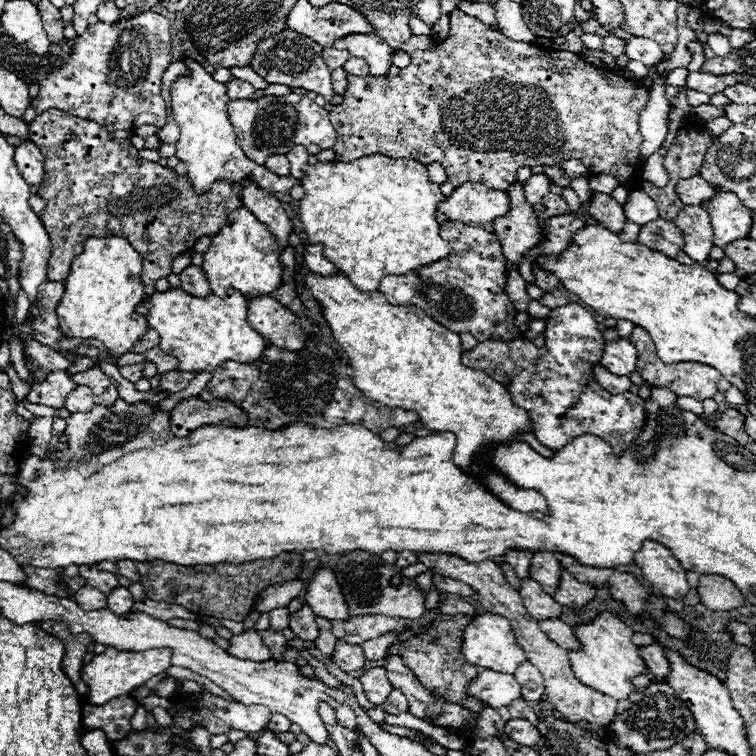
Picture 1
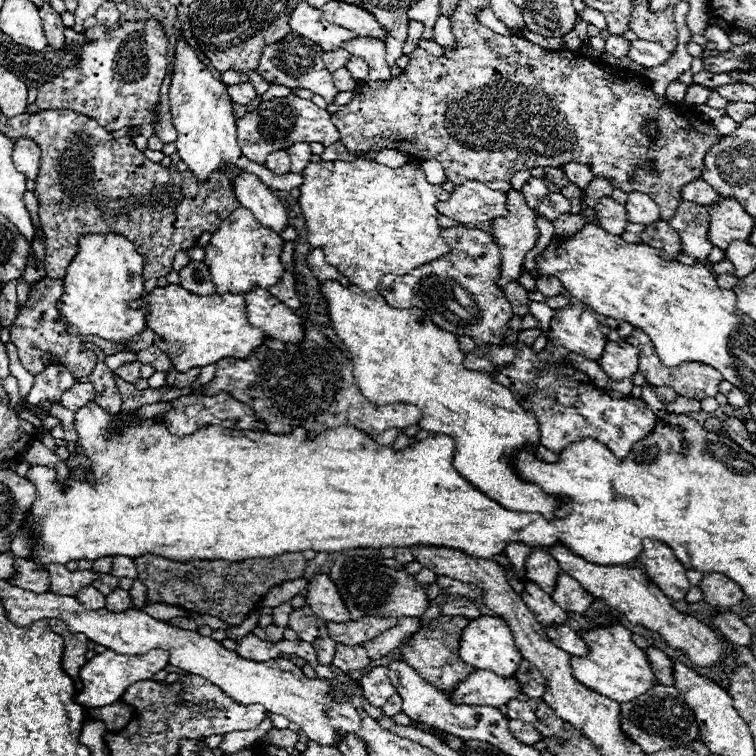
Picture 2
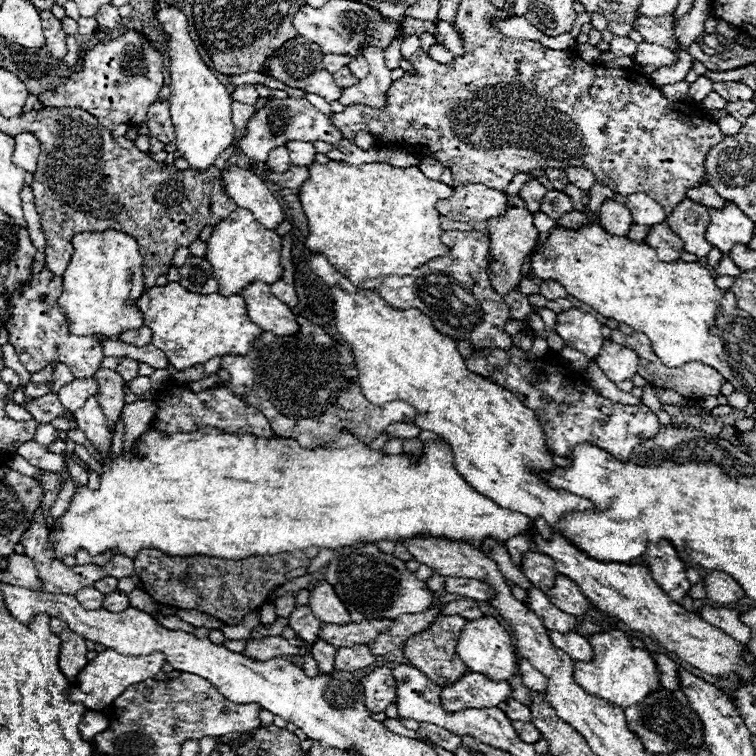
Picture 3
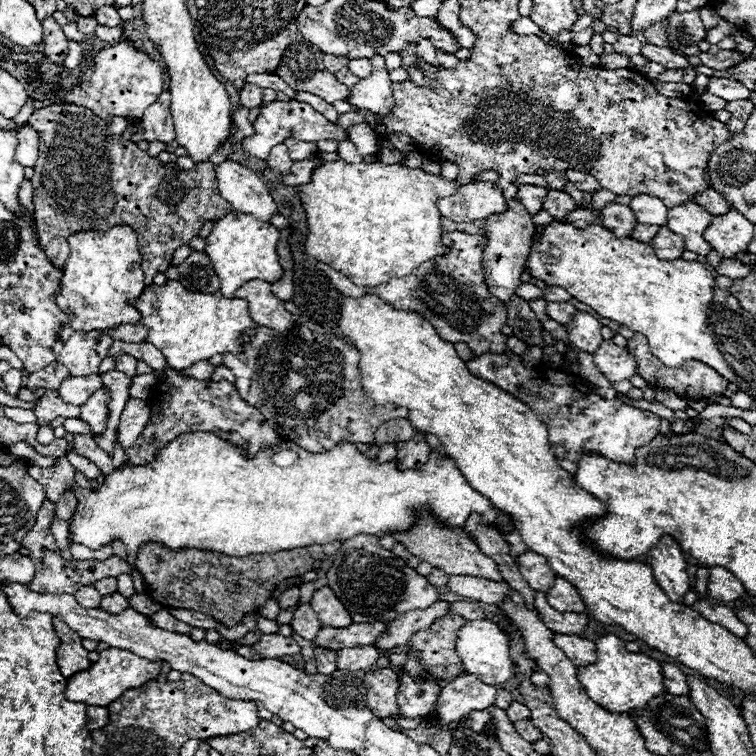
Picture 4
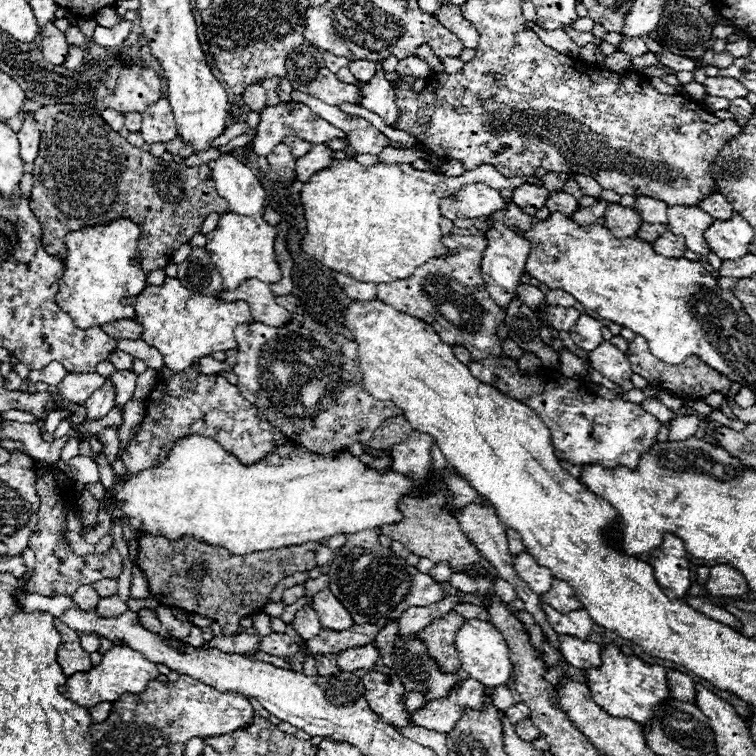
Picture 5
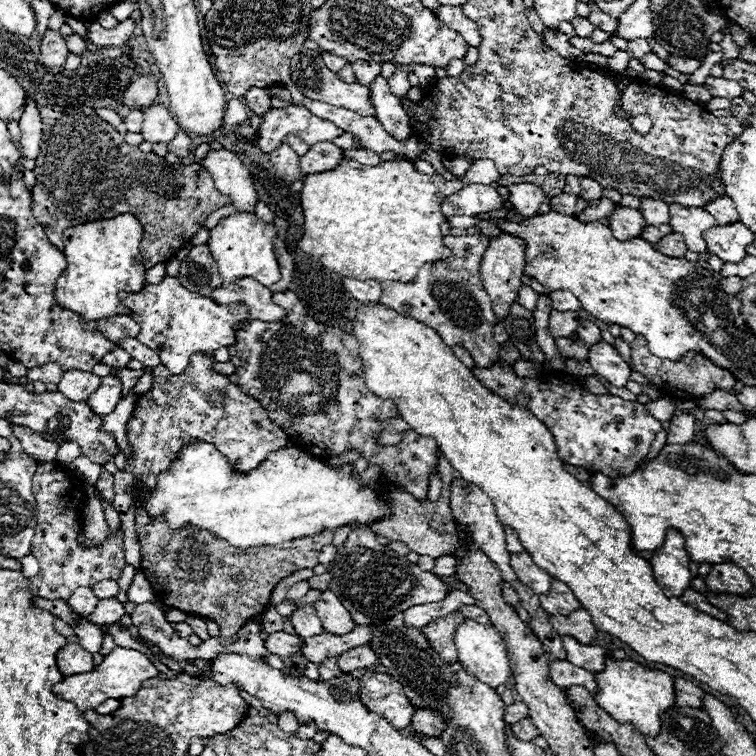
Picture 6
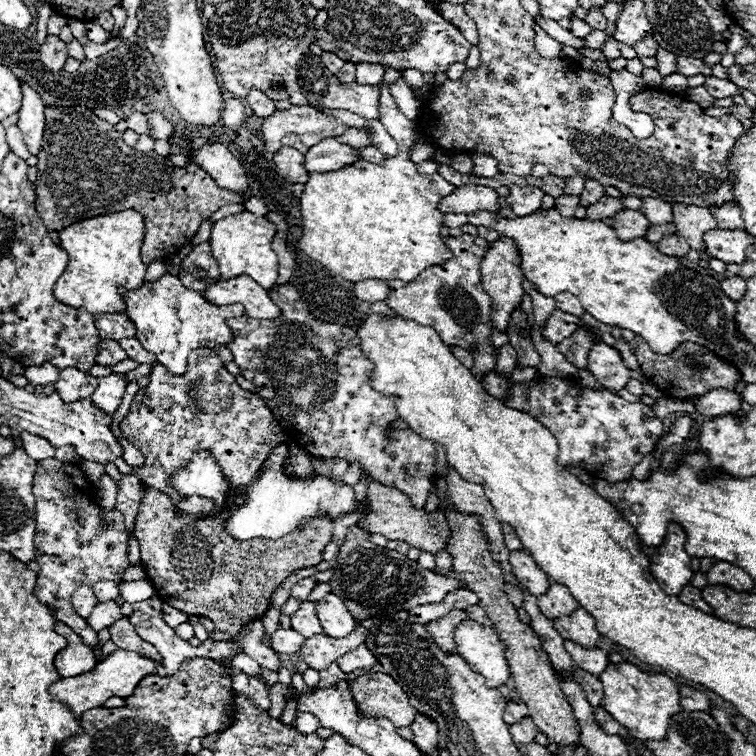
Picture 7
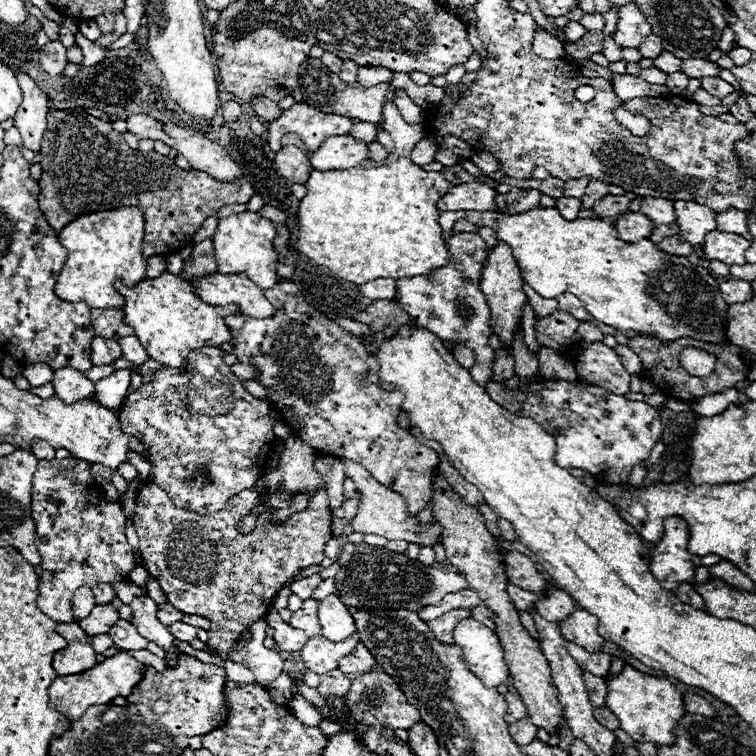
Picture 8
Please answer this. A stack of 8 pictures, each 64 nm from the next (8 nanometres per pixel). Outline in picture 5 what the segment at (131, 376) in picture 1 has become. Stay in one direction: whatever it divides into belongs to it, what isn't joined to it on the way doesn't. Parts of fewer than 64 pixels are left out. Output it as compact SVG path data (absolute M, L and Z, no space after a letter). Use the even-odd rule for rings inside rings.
M112 352L112 354L108 356L108 360L110 360L118 370L132 370L132 362L134 362L134 358L132 358L130 354L126 354L126 352Z

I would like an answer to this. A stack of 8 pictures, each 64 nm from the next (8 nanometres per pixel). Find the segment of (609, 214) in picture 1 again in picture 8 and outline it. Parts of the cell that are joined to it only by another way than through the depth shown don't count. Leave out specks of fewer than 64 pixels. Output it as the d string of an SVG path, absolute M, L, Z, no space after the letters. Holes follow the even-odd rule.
M624 212L616 218L614 224L618 238L624 242L638 242L640 238L648 238L654 224L642 212Z

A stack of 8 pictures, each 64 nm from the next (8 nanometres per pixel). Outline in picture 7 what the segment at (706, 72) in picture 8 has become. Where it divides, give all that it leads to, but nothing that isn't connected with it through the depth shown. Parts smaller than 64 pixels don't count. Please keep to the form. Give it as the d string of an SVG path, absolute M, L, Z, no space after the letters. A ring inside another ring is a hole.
M680 56L676 58L676 72L684 76L694 76L704 70L704 62L701 59Z

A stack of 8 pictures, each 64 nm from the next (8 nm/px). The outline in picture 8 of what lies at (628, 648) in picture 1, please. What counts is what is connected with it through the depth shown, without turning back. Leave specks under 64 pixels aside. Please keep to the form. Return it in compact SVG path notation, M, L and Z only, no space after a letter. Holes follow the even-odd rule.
M624 666L624 670L618 676L606 676L608 696L606 696L606 708L610 708L620 728L630 734L636 742L652 742L652 744L672 744L672 728L676 722L684 716L684 702L680 690L666 678L646 676L638 672L632 666Z

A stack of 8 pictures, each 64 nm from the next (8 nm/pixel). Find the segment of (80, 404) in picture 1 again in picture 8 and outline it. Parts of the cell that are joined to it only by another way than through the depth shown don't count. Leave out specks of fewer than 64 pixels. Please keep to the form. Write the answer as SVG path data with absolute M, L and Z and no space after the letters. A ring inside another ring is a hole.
M74 368L56 370L52 386L56 390L56 396L66 404L84 400L90 394L94 394L94 382L88 380L82 372L78 372Z

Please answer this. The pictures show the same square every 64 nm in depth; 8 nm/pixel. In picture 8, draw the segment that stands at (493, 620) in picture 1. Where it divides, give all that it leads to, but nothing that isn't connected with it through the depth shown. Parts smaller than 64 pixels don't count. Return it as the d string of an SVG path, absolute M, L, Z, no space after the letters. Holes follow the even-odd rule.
M474 618L460 620L454 628L454 644L462 648L466 666L490 688L504 684L510 678L504 650L494 630Z

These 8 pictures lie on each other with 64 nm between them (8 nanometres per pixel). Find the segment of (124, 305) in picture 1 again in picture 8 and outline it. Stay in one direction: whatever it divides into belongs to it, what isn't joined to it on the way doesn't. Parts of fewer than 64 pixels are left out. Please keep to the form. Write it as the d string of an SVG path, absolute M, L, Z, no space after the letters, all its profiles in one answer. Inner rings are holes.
M136 206L94 212L70 222L58 234L60 244L68 250L66 266L56 280L56 296L68 302L86 302L90 308L122 308L124 298L116 292L114 282L122 280L134 286L146 276L146 260L142 256L144 214Z

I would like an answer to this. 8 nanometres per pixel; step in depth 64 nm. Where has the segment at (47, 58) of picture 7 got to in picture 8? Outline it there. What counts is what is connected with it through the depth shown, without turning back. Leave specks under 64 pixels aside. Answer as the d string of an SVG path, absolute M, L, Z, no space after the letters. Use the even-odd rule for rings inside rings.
M50 40L46 44L46 48L40 50L40 64L52 76L62 74L64 66L68 64L68 60L66 60L66 46L62 46L60 40Z

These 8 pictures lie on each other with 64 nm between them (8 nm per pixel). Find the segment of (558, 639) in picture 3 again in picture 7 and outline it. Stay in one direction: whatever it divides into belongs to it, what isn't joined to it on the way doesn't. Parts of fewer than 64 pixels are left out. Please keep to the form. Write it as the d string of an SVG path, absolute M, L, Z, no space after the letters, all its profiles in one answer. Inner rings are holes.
M565 640L564 647L567 652L570 652L570 656L578 668L582 668L594 676L602 674L608 666L608 652L598 647L586 649L571 640Z

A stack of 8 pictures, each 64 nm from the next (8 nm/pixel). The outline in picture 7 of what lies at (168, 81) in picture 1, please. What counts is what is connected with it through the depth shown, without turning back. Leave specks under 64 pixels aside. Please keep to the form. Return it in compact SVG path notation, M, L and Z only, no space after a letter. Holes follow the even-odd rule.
M150 112L148 122L150 122L150 138L154 140L168 140L174 134L174 124L168 122L160 112Z

